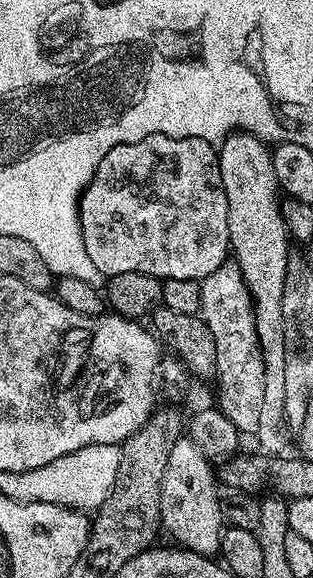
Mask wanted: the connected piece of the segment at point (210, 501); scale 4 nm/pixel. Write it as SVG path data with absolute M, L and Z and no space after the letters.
M190 436L180 437L169 453L169 459L165 466L164 478L161 480L161 505L160 519L165 533L173 537L182 548L189 549L193 553L199 553L202 557L214 558L220 552L220 541L225 530L223 505L219 497L220 482L217 473L213 470L212 462L205 459L201 447L193 443Z

